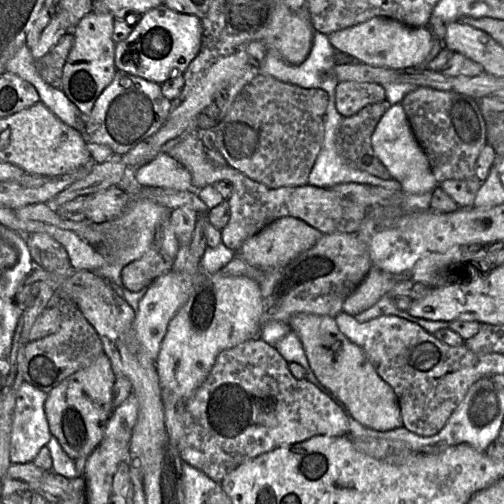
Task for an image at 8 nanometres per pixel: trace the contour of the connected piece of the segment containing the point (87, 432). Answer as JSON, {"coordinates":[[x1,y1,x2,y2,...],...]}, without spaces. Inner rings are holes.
{"coordinates":[[103,353,48,393,44,409,50,432,73,460,89,457,104,438,105,427,114,411,112,392,116,379,110,359]]}

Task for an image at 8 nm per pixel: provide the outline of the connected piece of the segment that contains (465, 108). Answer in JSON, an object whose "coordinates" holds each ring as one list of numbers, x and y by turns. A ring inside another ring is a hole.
{"coordinates":[[420,86,409,92,401,104,437,183,476,176,476,161,487,143,485,120,477,99,454,91]]}

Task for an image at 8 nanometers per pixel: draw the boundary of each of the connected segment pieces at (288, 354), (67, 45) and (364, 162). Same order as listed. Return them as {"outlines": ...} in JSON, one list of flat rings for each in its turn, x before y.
{"outlines":[[[292,331,280,339,275,345,274,348,284,357,284,359,290,363,295,362,300,364,307,372,307,380,312,382,316,387,318,387,322,392,330,396,339,406,341,406,346,412,342,403,338,400,333,393,326,388,316,377,313,372,307,356,305,354,303,345,299,337]],[[67,33,48,53,36,61,39,75,54,88,62,88,63,67,73,44,73,34]],[[385,99,370,104,358,113,343,117,337,133,337,149,353,167,381,179,393,179,372,148,372,134,383,114,390,107]]]}

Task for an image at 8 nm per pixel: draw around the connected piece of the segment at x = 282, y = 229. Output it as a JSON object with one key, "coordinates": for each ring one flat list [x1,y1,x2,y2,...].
{"coordinates":[[285,216,274,220,254,236,247,239,239,250,236,251,236,256,241,257,246,263,251,266,268,269,285,265,303,252,313,247,317,241,323,236,323,233,303,220]]}

